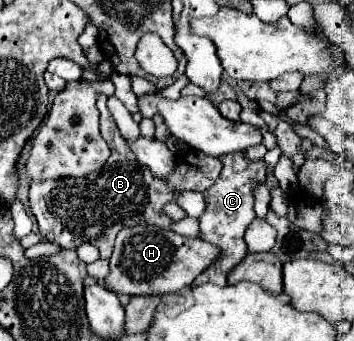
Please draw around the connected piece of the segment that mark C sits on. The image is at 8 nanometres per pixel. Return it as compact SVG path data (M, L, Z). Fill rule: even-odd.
M243 151L239 153L227 153L219 157L223 163L221 175L213 187L203 191L207 209L199 219L199 239L215 245L219 249L219 257L195 279L195 285L201 285L205 281L211 281L215 285L227 285L227 273L247 255L247 245L243 241L243 233L255 219L253 211L253 191L257 185L265 183L265 161L249 161Z

